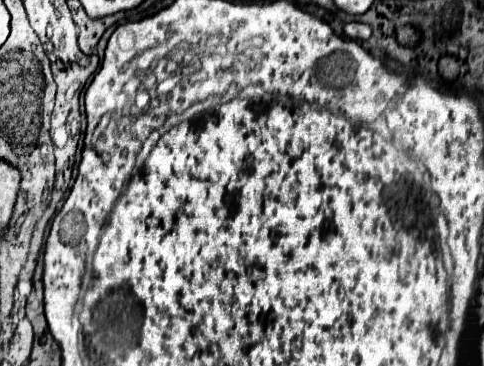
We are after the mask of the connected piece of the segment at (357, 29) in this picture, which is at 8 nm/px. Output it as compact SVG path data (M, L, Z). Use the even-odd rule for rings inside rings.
M352 21L352 23L346 23L344 25L344 33L350 37L350 39L358 39L358 41L366 41L370 35L372 35L372 29L364 23L358 23L358 21Z

